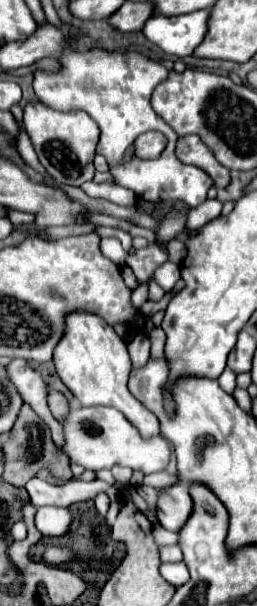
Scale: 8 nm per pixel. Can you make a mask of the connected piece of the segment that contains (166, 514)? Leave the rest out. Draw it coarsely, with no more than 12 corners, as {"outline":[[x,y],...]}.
{"outline":[[188,485],[158,497],[156,515],[164,529],[178,531],[190,515]]}

